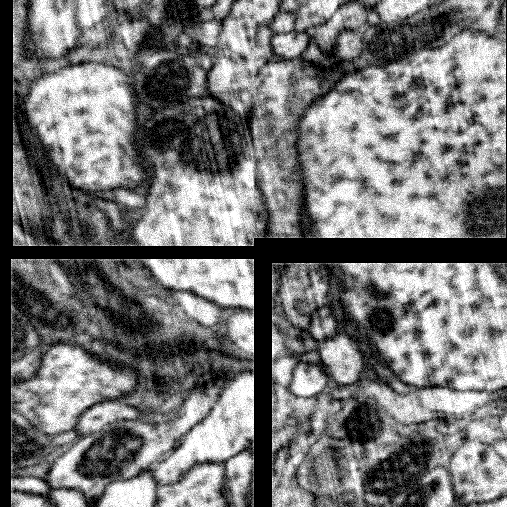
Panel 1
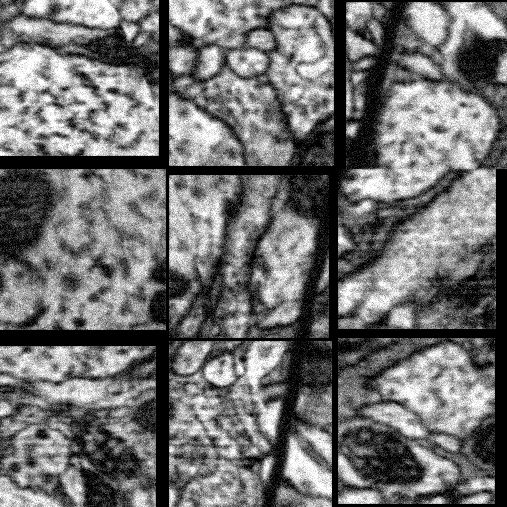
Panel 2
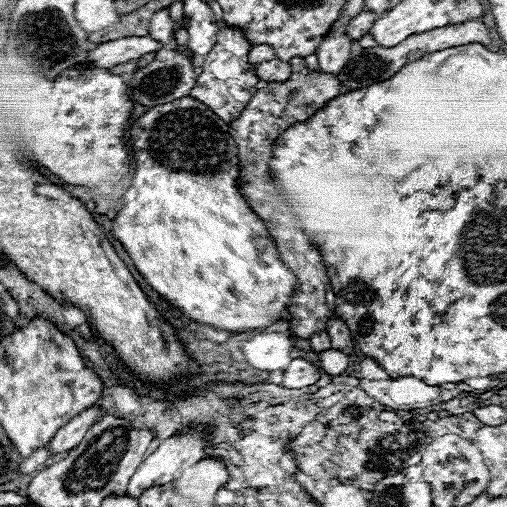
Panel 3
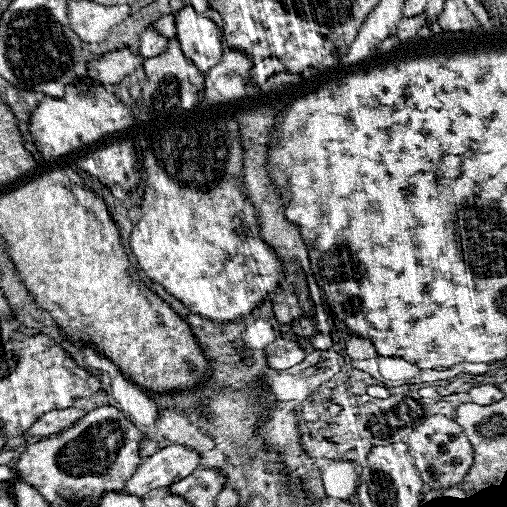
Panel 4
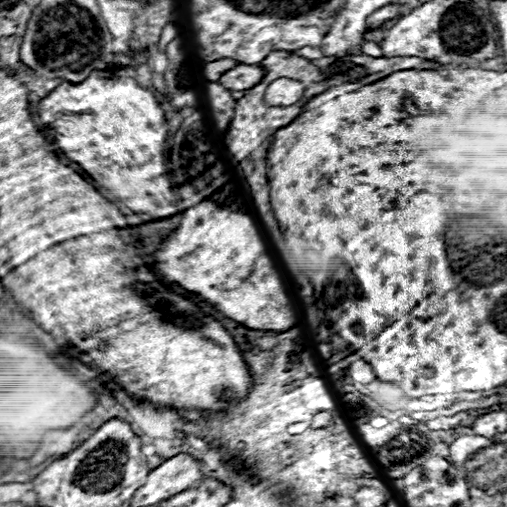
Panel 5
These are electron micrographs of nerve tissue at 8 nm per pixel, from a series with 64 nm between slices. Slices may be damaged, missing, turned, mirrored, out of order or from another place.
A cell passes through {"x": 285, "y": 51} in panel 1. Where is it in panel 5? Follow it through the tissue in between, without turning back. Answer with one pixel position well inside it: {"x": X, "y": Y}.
{"x": 243, "y": 78}

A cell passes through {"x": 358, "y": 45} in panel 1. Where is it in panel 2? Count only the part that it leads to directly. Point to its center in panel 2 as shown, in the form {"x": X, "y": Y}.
{"x": 180, "y": 60}

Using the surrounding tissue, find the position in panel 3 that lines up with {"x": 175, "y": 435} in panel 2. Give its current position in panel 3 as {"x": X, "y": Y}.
{"x": 328, "y": 437}

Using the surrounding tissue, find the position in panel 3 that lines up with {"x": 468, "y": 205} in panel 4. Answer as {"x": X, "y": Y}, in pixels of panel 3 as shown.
{"x": 481, "y": 215}

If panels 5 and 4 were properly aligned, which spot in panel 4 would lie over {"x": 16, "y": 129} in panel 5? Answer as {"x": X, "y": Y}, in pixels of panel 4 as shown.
{"x": 20, "y": 164}

